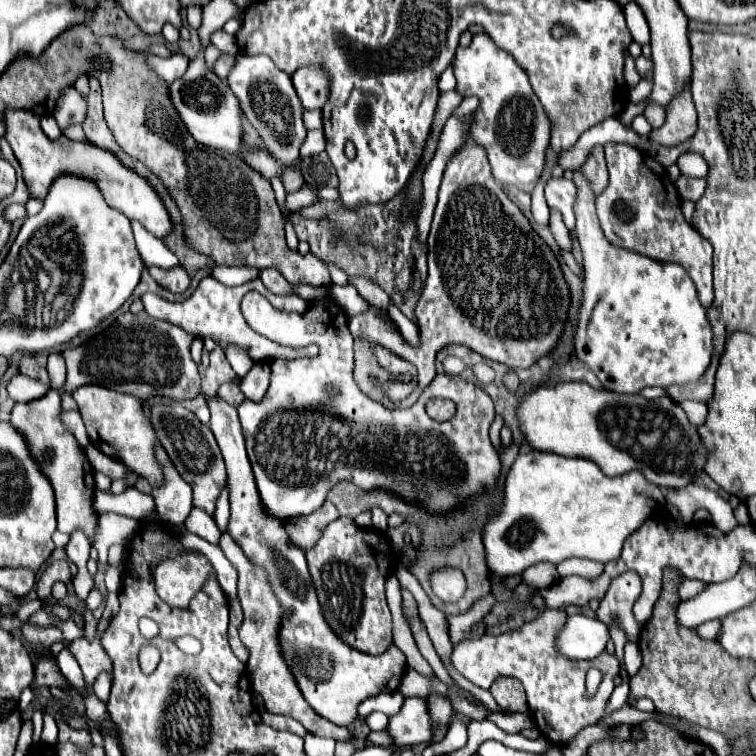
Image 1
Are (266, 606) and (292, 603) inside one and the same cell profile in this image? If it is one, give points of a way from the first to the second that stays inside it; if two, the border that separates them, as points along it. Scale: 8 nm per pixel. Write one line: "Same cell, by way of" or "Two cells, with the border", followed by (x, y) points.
Two cells, with the border (261, 567), (268, 572), (269, 585), (275, 597), (280, 601), (283, 610), (283, 620), (280, 622), (277, 637), (280, 645)

